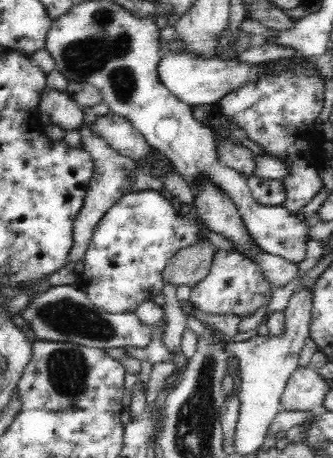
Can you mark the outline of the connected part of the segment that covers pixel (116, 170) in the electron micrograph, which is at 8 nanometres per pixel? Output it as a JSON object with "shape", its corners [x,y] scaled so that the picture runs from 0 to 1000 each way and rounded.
{"shape":[[[249,269],[237,286],[249,303],[252,325],[273,334],[282,354],[282,382],[264,402],[267,410],[252,432],[249,452],[237,459],[219,485],[219,531],[204,557],[204,574],[213,576],[219,572],[228,576],[258,559],[291,489],[303,485],[309,472],[342,450],[354,434],[375,428],[375,424],[387,424],[390,417],[459,415],[492,419],[489,400],[477,391],[465,391],[447,378],[417,369],[399,356],[396,345],[381,345],[327,321],[324,312],[288,290],[285,269]]]}

